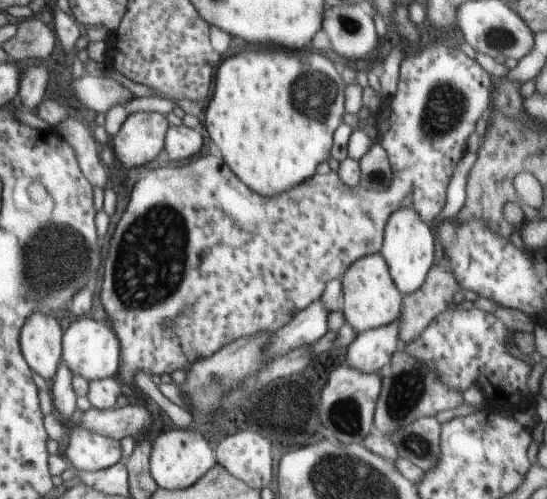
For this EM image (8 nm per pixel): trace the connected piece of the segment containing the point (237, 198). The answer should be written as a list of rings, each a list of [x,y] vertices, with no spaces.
[[[437,43],[430,44],[424,46],[419,53],[411,53],[411,55],[407,55],[405,59],[402,59],[400,63],[399,77],[397,82],[396,90],[394,94],[385,99],[385,101],[380,105],[380,111],[378,115],[375,117],[375,123],[377,125],[378,136],[379,136],[379,144],[382,148],[385,149],[386,153],[391,156],[391,166],[392,166],[392,183],[389,184],[389,187],[384,190],[366,190],[362,188],[360,185],[354,188],[347,187],[338,176],[337,172],[329,172],[328,174],[320,175],[315,174],[310,178],[307,178],[305,182],[301,182],[299,185],[291,188],[290,190],[283,191],[283,193],[274,195],[273,197],[265,197],[261,194],[258,194],[256,191],[253,191],[250,187],[247,187],[245,183],[243,183],[234,173],[231,171],[231,168],[225,163],[223,156],[217,155],[201,155],[201,157],[197,157],[197,159],[193,159],[193,161],[189,161],[187,165],[183,165],[182,167],[171,167],[171,165],[165,165],[165,167],[157,167],[157,169],[149,169],[141,179],[135,184],[132,192],[130,193],[129,203],[127,208],[125,209],[120,221],[117,223],[117,229],[115,229],[115,233],[113,233],[111,237],[111,241],[109,243],[109,249],[107,253],[107,258],[105,260],[105,265],[103,265],[103,281],[101,281],[101,291],[100,291],[100,301],[103,306],[103,313],[107,314],[109,321],[112,324],[113,330],[120,341],[120,367],[117,370],[119,372],[119,377],[117,379],[122,383],[131,384],[134,380],[134,375],[136,371],[143,371],[150,376],[160,376],[163,373],[173,373],[173,371],[177,371],[177,369],[184,369],[187,367],[189,363],[196,362],[201,358],[211,357],[217,350],[220,350],[220,347],[226,346],[226,343],[234,342],[239,338],[246,338],[247,336],[253,334],[262,333],[262,331],[267,330],[268,332],[276,332],[277,330],[281,330],[283,326],[286,326],[293,318],[294,315],[298,313],[298,311],[303,311],[310,303],[313,303],[316,299],[322,297],[322,293],[326,288],[327,283],[332,279],[341,277],[347,268],[358,259],[361,259],[365,255],[380,253],[382,248],[382,236],[384,235],[384,227],[387,223],[387,220],[390,218],[390,215],[397,211],[398,209],[405,207],[413,207],[417,210],[417,213],[420,215],[421,219],[429,224],[437,217],[437,214],[443,209],[445,205],[445,195],[447,191],[447,185],[451,176],[453,175],[453,171],[455,171],[455,167],[457,167],[457,163],[461,161],[461,158],[466,154],[467,151],[467,142],[471,134],[475,131],[475,125],[477,125],[477,121],[479,121],[479,117],[485,113],[485,109],[490,107],[491,103],[491,85],[492,85],[492,77],[489,75],[473,58],[467,56],[461,48],[457,49],[457,47],[451,47],[451,45],[445,45],[445,43]]]

